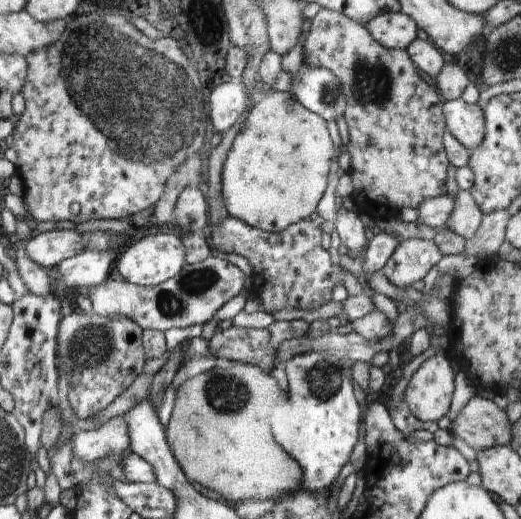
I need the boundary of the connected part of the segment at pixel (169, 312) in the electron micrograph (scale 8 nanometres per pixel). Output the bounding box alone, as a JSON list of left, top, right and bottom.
[82,255,249,332]

